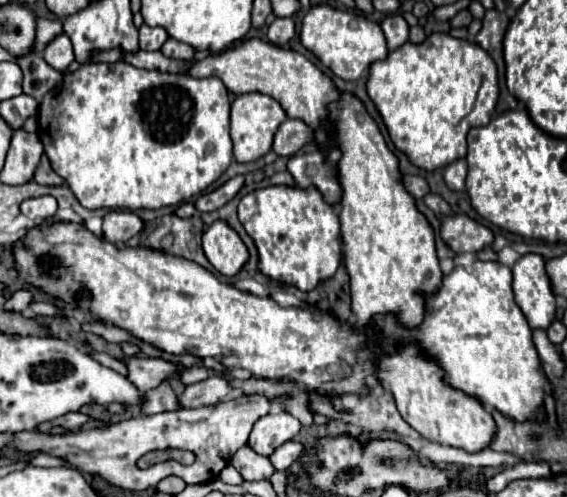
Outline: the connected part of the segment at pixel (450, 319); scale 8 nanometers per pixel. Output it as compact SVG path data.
M476 260L470 268L456 266L452 274L444 276L442 288L426 298L426 318L418 330L402 330L394 318L378 316L376 326L382 330L384 350L392 350L398 340L416 340L430 356L438 358L446 370L446 380L470 396L476 396L484 406L492 406L512 420L534 418L538 406L544 402L544 376L538 372L540 358L534 350L532 328L528 326L522 310L518 308L512 292L512 270L500 262Z

